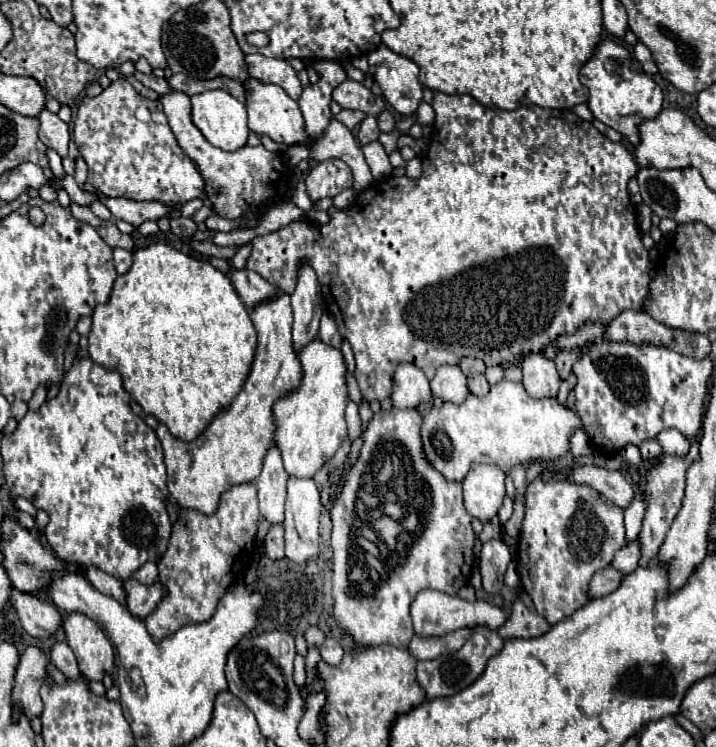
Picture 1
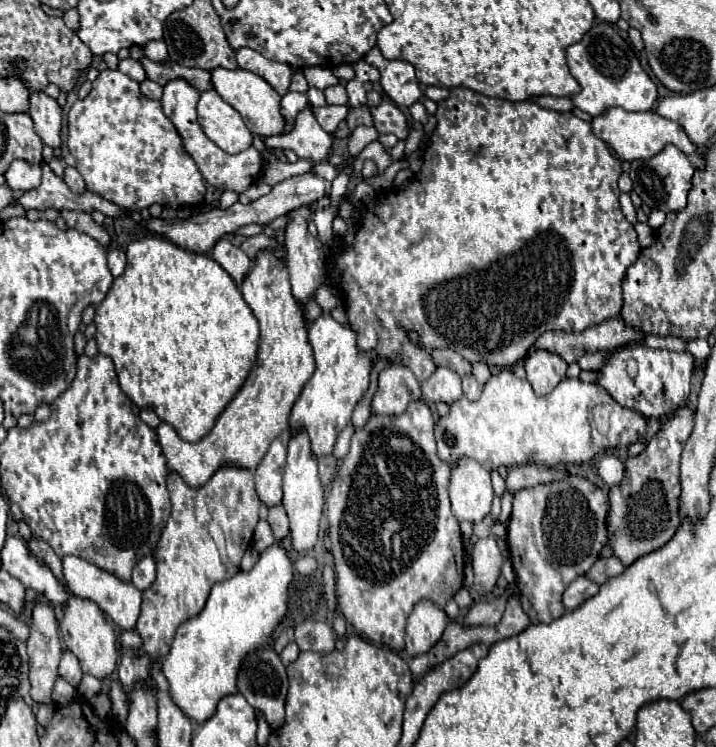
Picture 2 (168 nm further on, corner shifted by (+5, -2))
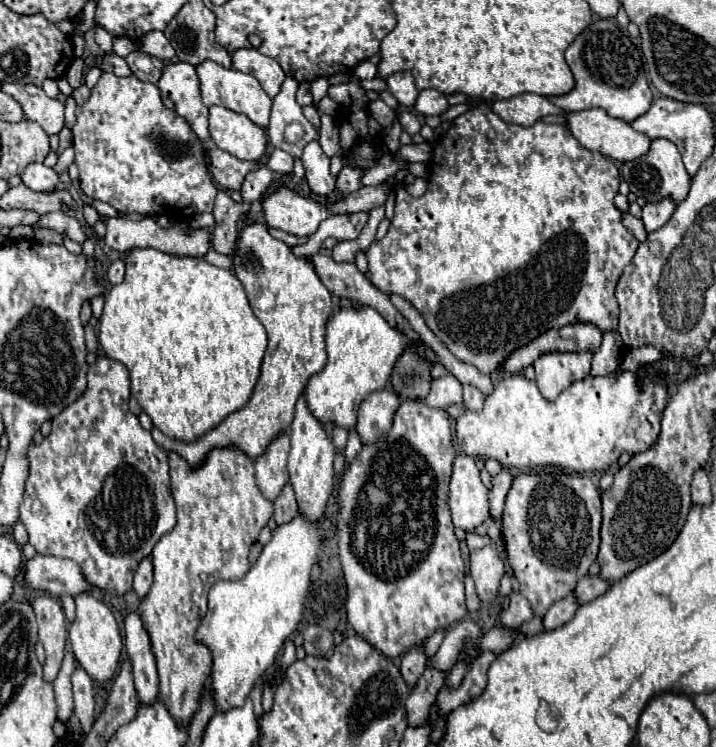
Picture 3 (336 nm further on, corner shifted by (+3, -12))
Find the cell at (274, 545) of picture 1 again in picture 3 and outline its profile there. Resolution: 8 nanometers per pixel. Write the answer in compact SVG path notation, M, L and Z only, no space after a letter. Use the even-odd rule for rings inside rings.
M285 484L281 494L275 498L275 522L281 526L285 522L289 522L297 512L299 512L299 506L297 506L297 500L295 500L295 490L291 484Z

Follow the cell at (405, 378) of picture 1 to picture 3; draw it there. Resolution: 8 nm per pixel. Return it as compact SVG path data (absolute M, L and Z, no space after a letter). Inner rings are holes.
M379 390L369 394L357 410L355 432L359 434L363 444L373 444L385 432L389 432L389 424L393 424L393 412L397 410L397 396L387 390Z

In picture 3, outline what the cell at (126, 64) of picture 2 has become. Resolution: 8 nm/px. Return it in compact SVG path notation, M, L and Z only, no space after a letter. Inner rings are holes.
M105 54L101 64L99 64L101 72L113 72L115 76L131 76L129 66L125 64L125 60L117 54Z

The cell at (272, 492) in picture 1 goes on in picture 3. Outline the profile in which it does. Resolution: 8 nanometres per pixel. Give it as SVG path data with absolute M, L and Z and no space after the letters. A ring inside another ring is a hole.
M281 432L267 446L267 450L255 458L257 486L269 500L275 500L277 492L281 492L281 488L289 482L287 456L289 456L289 434Z

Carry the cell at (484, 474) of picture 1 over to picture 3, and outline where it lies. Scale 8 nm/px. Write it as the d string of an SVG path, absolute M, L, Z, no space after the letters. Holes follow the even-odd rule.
M457 454L453 460L453 476L449 484L449 508L453 524L465 532L477 528L489 518L487 488L479 478L475 460L467 454Z

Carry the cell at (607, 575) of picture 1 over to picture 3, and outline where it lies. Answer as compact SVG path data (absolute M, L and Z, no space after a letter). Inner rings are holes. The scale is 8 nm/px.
M573 594L565 596L563 600L557 600L547 610L547 614L543 616L543 628L545 630L555 630L555 628L563 626L565 622L569 622L573 618L575 610L577 610L577 602L575 602L575 596Z

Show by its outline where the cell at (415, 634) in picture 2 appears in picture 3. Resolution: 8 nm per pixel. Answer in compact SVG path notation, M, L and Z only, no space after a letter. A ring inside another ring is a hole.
M415 646L403 654L401 676L409 688L413 688L417 684L417 680L421 678L421 672L425 670L425 660L427 660L427 656L423 654L421 646Z

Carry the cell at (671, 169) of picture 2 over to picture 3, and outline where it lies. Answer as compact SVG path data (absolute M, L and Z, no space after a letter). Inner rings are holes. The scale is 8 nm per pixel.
M653 138L647 154L639 156L637 160L625 162L621 166L621 174L629 184L631 192L637 194L639 198L645 198L647 202L657 202L657 200L663 200L665 196L671 196L675 202L681 202L685 200L691 184L691 176L685 172L677 146L667 138Z

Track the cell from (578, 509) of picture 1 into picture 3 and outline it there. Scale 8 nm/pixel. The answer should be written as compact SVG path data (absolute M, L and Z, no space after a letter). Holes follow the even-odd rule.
M545 472L545 474L517 474L513 478L513 484L509 488L507 500L505 500L505 510L503 510L503 524L501 524L501 532L505 538L505 550L507 550L507 560L515 572L515 578L521 584L521 594L533 604L533 610L537 612L537 616L543 616L549 606L561 598L565 598L577 584L579 578L583 578L587 574L587 568L595 562L597 558L597 550L599 550L599 528L601 528L601 492L599 488L593 484L591 478L587 476L571 476L571 474L559 474L559 472Z

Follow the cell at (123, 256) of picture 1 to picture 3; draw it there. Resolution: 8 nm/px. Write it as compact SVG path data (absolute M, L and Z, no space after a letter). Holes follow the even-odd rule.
M115 260L107 268L107 280L115 286L115 284L121 284L123 282L123 276L125 276L125 262L123 260Z

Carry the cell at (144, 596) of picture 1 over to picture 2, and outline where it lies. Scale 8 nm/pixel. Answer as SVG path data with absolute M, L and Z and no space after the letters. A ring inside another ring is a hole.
M75 556L63 558L63 576L65 576L69 590L75 596L95 602L107 614L107 618L111 618L117 626L135 628L135 622L141 614L141 592L131 582L125 582L125 580L117 578L115 574L105 572L105 570L89 564L87 560L75 558Z

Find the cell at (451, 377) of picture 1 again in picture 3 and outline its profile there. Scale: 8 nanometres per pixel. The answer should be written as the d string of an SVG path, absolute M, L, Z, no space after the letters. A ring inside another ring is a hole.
M447 374L443 378L435 378L431 384L431 392L425 398L425 404L431 408L449 408L451 404L461 404L461 382L453 376Z

